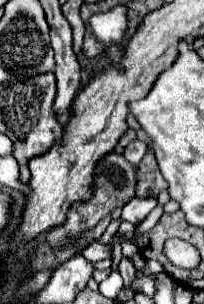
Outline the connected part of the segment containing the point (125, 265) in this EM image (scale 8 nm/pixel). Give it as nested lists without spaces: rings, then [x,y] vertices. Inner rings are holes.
[[[123,256],[123,260],[119,262],[119,272],[121,272],[123,280],[125,280],[125,288],[129,288],[129,286],[131,286],[131,280],[133,280],[135,274],[137,274],[137,268],[133,266],[133,260],[129,260],[127,256]]]

